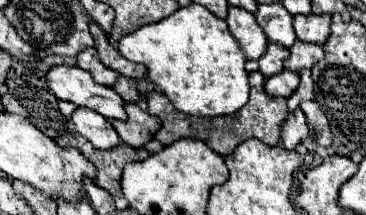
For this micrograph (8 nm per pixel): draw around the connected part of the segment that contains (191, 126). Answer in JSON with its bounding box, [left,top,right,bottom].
[148,73,288,155]

